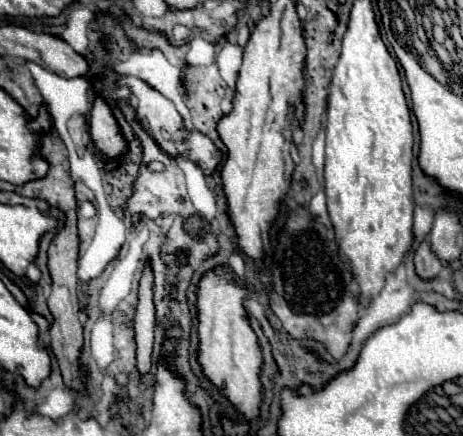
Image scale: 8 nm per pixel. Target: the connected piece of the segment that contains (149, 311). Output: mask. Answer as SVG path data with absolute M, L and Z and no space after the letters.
M147 260L141 286L139 286L139 302L135 310L135 342L137 342L137 370L141 376L151 370L151 354L153 354L153 332L155 332L155 302L153 302L153 268Z

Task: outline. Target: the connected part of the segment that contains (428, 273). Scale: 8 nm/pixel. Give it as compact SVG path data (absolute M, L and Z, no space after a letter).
M423 242L417 248L417 254L415 254L415 272L417 272L417 276L423 278L423 280L433 280L433 278L439 276L441 268L443 268L443 262L439 258L435 258L429 244Z

